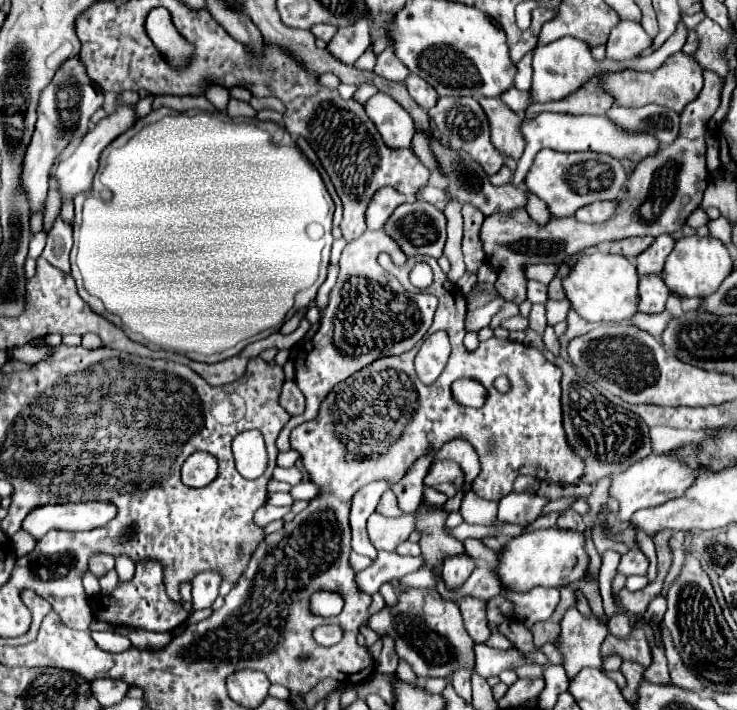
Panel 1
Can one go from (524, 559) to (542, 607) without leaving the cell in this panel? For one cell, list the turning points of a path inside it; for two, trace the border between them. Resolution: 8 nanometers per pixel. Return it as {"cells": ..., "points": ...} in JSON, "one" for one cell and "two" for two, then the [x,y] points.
{"cells":"two","points":[[503,590],[511,590],[511,592],[518,593],[527,593],[529,590],[535,589],[536,587],[559,588]]}

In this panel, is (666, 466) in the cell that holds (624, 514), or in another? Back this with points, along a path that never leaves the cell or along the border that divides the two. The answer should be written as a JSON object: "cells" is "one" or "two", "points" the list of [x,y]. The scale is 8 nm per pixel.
{"cells":"one","points":[[652,470]]}

